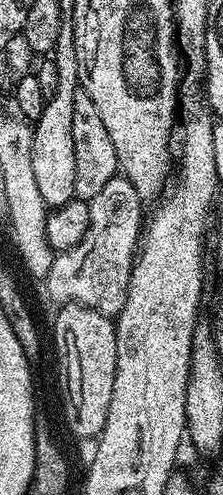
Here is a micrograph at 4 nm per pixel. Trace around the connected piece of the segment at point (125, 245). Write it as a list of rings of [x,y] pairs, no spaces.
[[[118,175],[88,203],[91,223],[87,227],[87,235],[83,235],[75,247],[54,256],[51,271],[43,278],[43,285],[57,303],[85,305],[105,317],[116,318],[129,297],[129,280],[143,232],[143,202],[139,199],[139,191],[131,187],[129,180]]]

